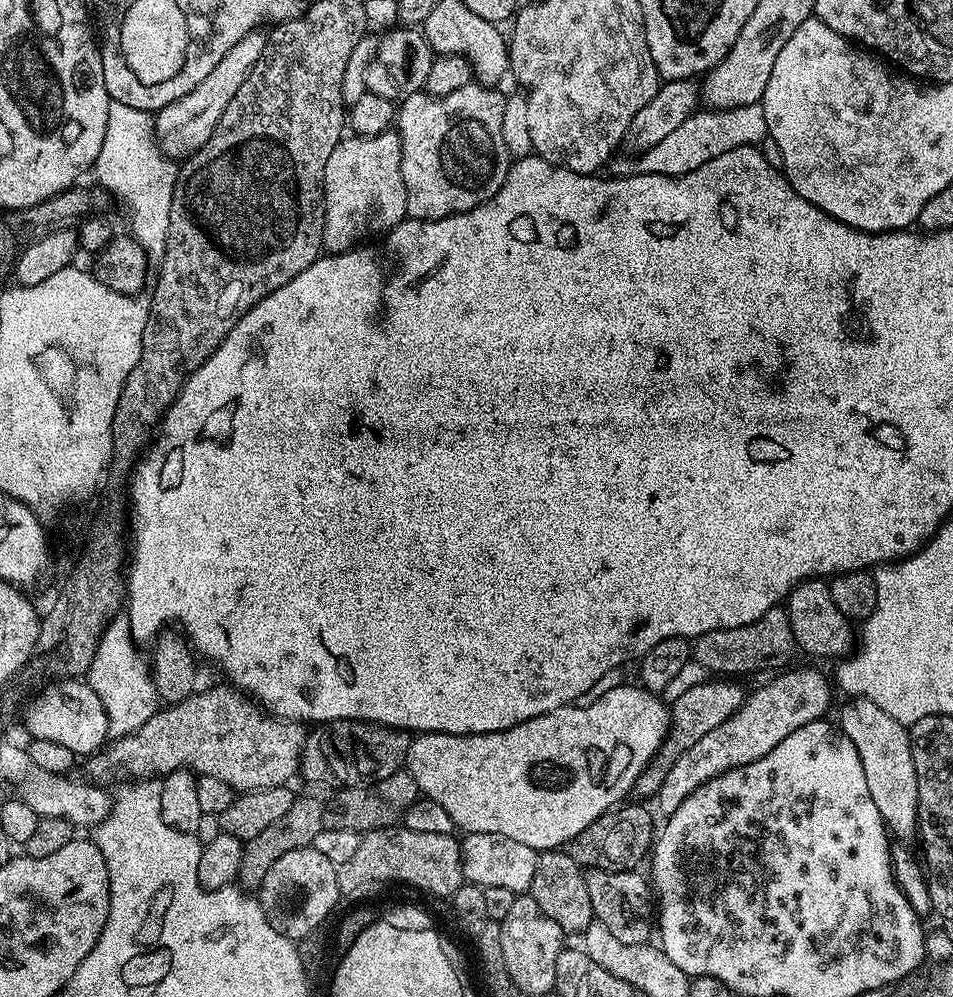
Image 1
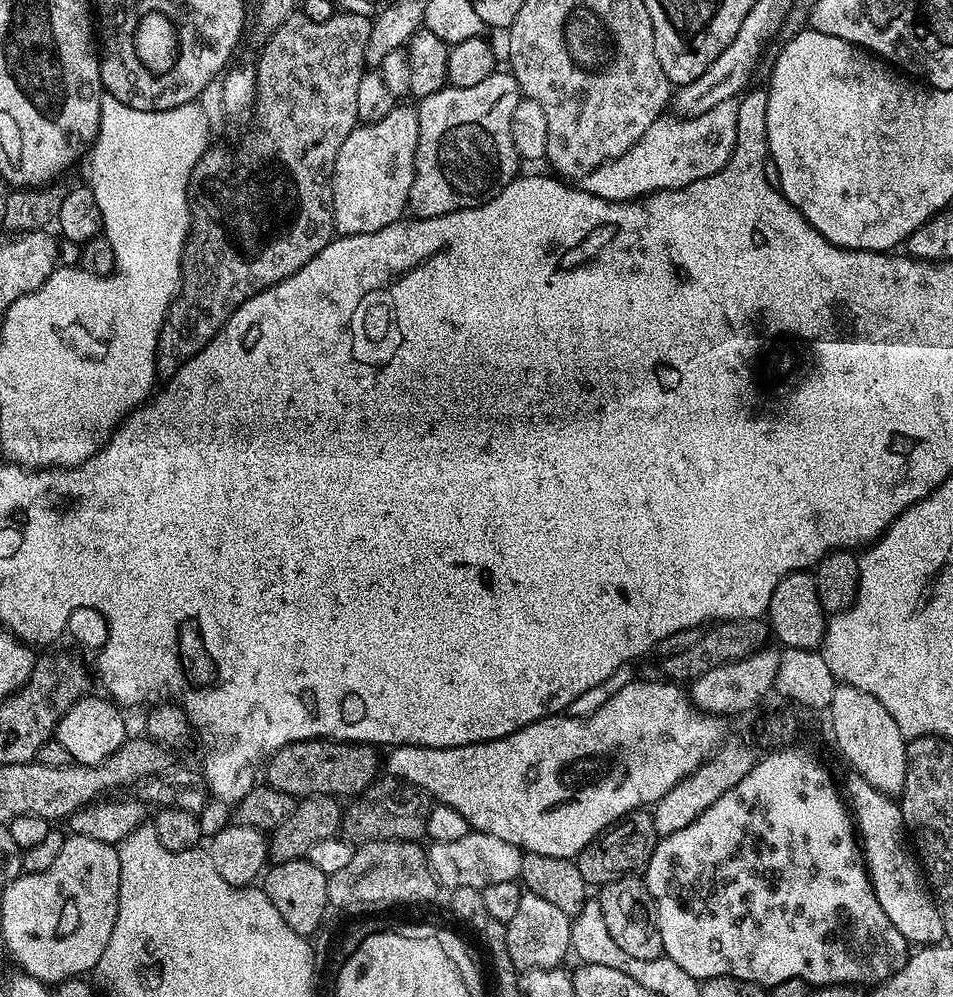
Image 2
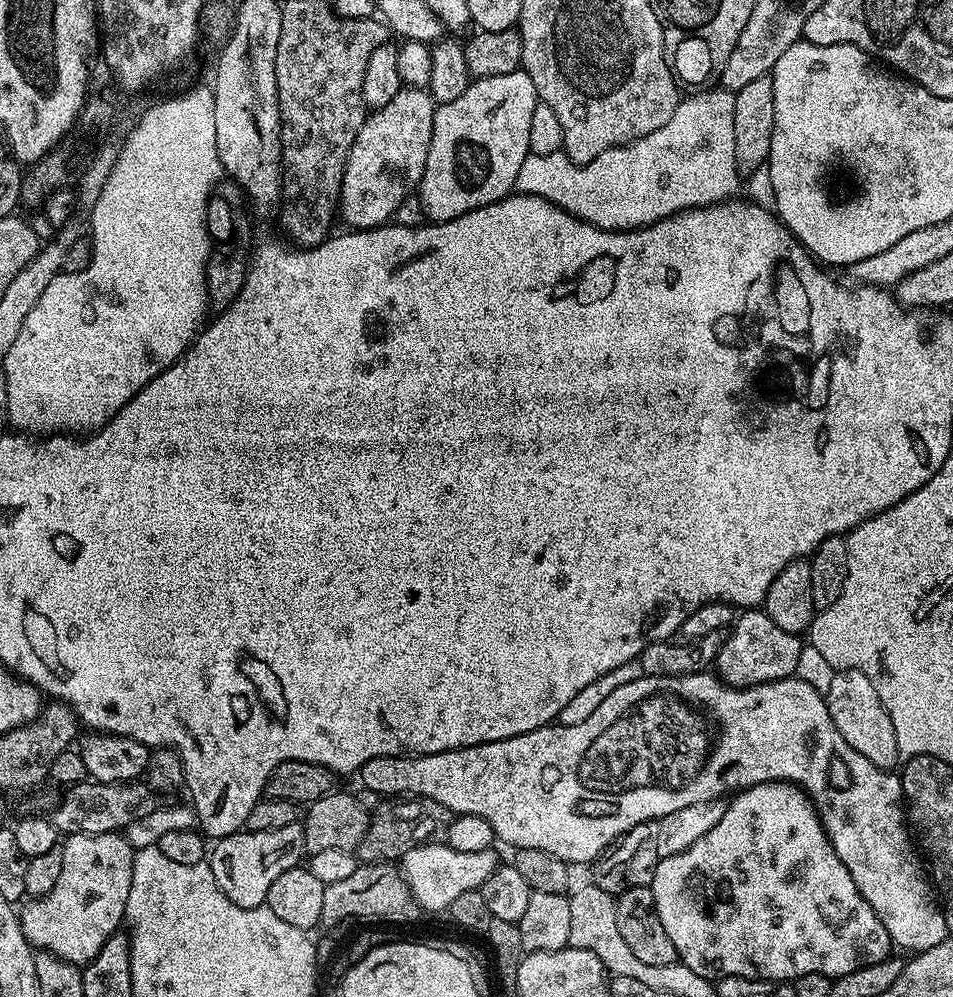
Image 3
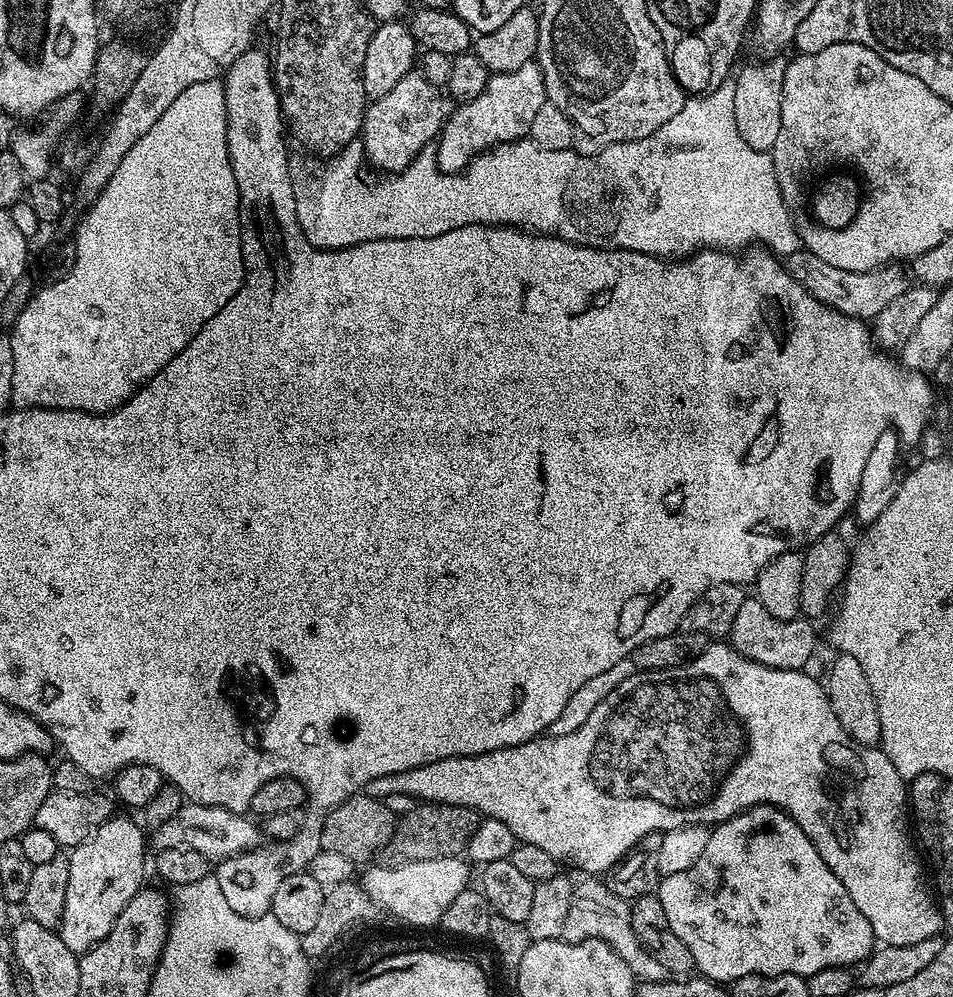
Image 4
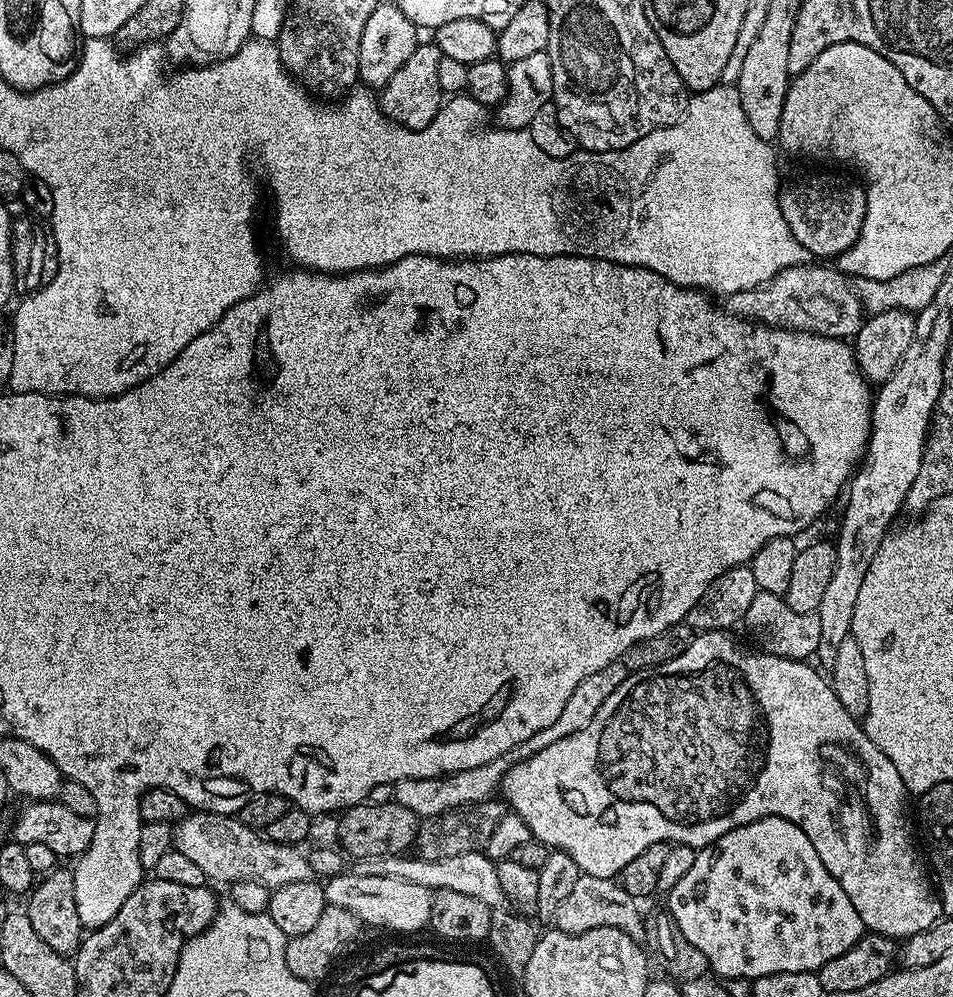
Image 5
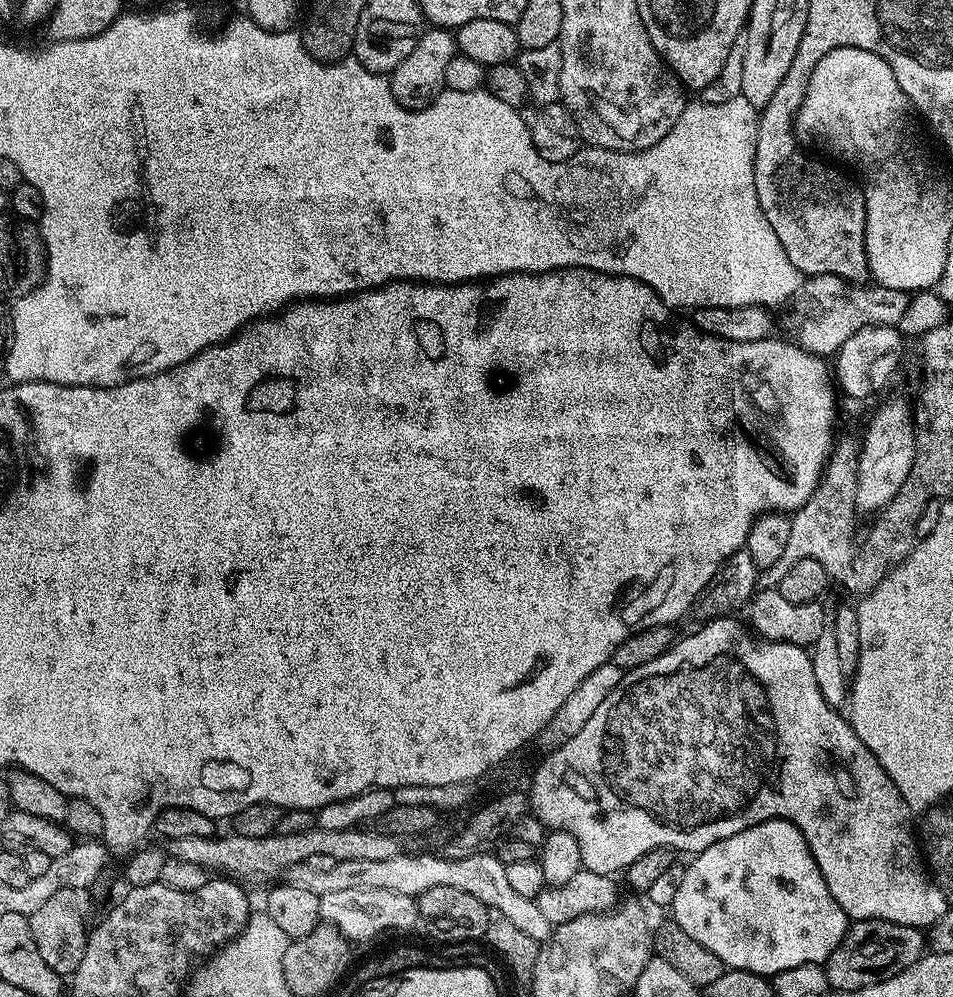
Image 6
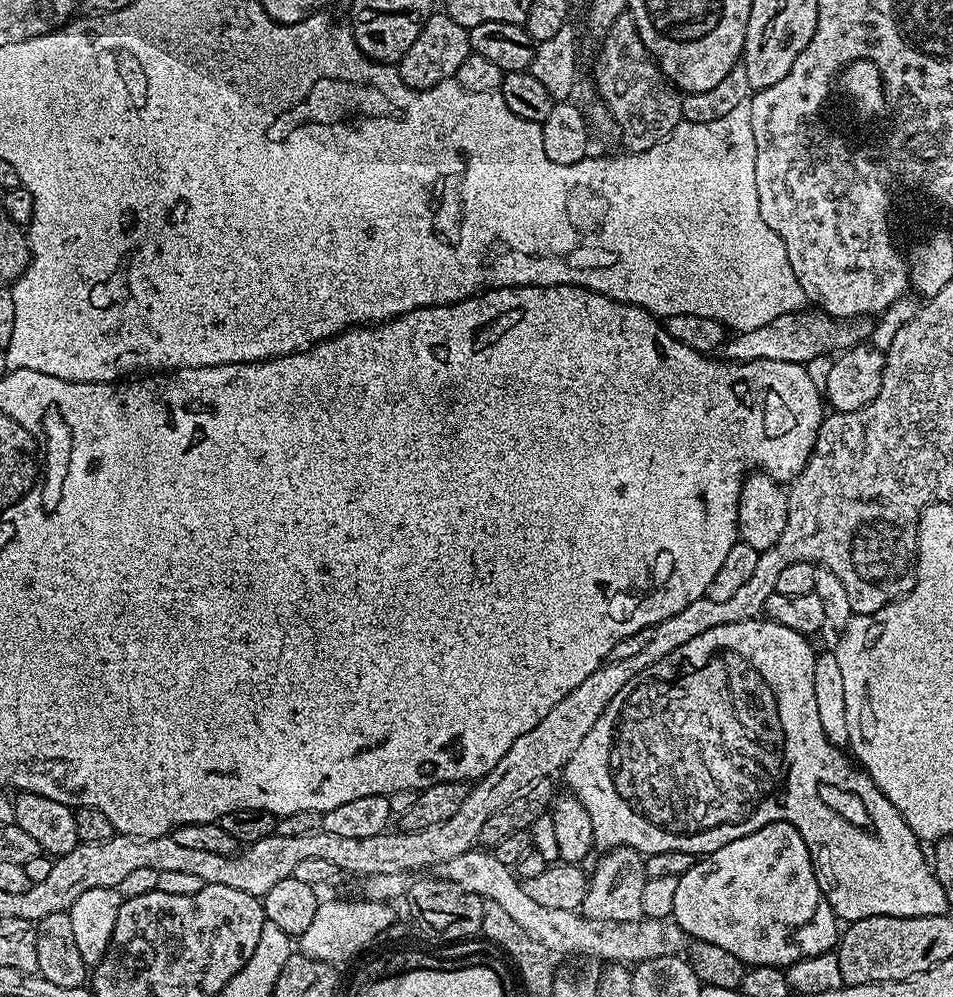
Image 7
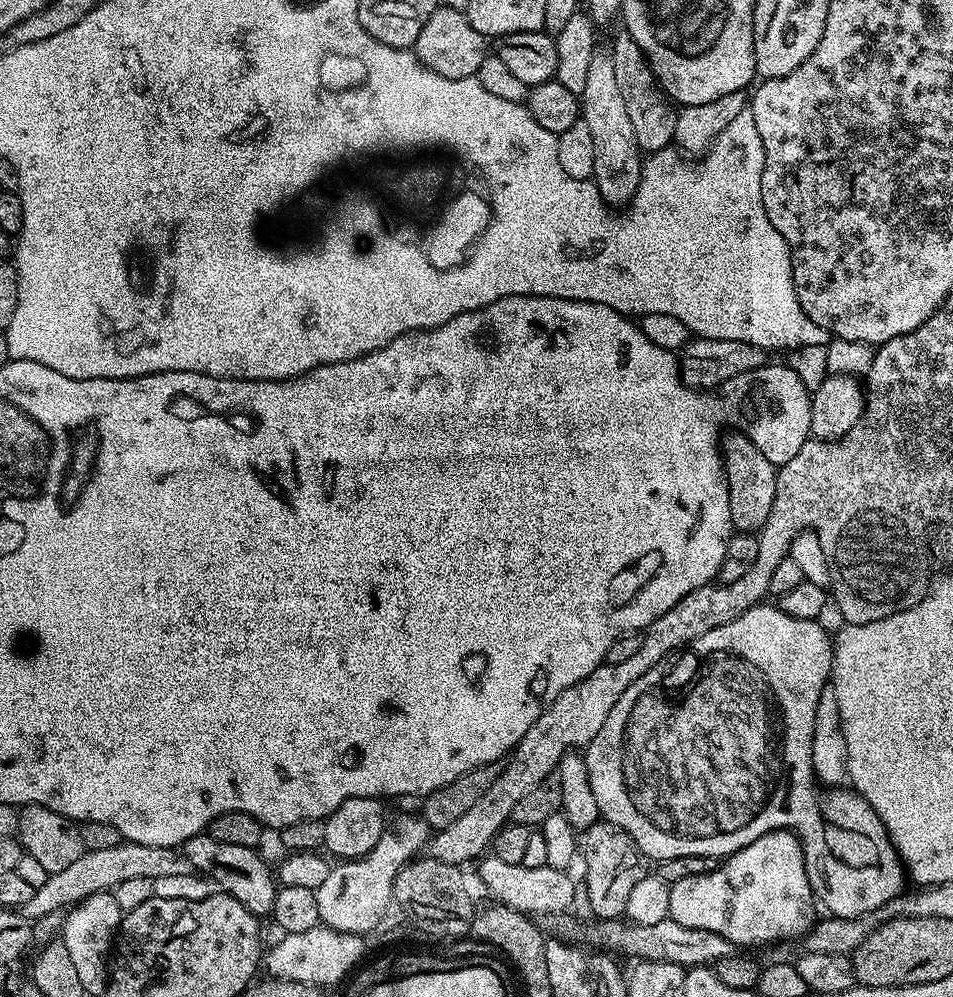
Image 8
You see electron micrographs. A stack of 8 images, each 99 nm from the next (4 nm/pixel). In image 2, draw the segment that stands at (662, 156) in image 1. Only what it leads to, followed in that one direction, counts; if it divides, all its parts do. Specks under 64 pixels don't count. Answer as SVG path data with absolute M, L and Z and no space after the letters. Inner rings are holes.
M727 100L706 114L683 118L661 118L622 154L598 166L589 176L583 177L582 186L590 194L603 200L627 202L639 200L651 192L665 192L668 188L685 188L690 182L698 182L713 176L726 166L736 149L738 134L738 110L736 100Z

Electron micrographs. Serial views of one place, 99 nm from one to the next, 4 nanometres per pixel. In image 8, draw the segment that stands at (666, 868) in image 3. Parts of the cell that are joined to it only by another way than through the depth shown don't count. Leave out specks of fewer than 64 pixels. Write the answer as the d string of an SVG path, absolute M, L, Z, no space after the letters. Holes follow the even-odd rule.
M779 828L770 834L762 834L762 838L754 838L750 846L742 846L742 850L717 863L714 870L671 884L669 917L674 922L682 922L682 926L694 926L694 930L722 934L722 938L744 950L760 948L763 944L776 944L779 940L799 941L807 936L818 919L818 896L812 893L812 880L804 865L804 852L805 845L800 843L795 831Z

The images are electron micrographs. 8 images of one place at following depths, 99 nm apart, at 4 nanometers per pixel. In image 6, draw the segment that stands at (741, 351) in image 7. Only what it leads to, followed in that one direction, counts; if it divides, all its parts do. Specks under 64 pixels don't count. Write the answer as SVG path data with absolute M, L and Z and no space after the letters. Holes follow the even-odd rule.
M810 276L803 281L798 300L804 303L808 316L800 312L796 316L795 343L816 356L835 357L846 338L858 334L868 326L896 326L909 304L909 293L884 288L873 283L872 288L846 282L840 276Z

